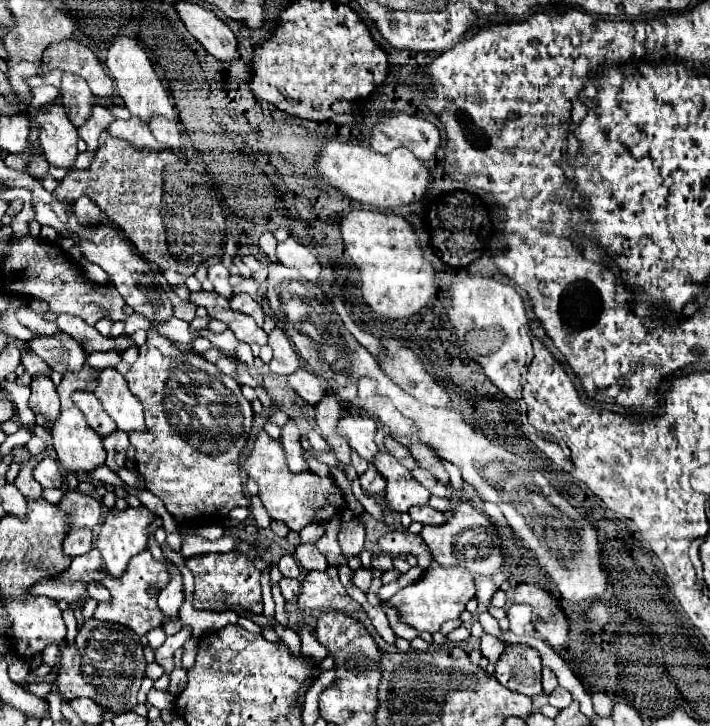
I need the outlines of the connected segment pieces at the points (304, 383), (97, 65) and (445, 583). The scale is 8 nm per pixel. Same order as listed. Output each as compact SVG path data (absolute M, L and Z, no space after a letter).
M299 368L295 374L289 376L289 386L293 386L295 392L309 404L317 404L325 396L325 390L321 386L319 376L311 374L305 368Z
M63 40L53 42L47 46L43 56L43 72L47 74L53 68L59 68L63 72L75 72L83 76L95 96L111 96L113 94L113 80L103 70L99 58L93 54L93 50L77 40Z
M431 564L419 582L399 590L389 604L395 606L401 614L401 620L411 624L413 628L417 628L419 632L427 630L427 632L437 632L441 628L443 622L459 618L461 612L465 610L465 604L475 596L475 584L473 584L473 576L469 574L469 570L459 570L459 566L455 568L443 568L439 564Z

